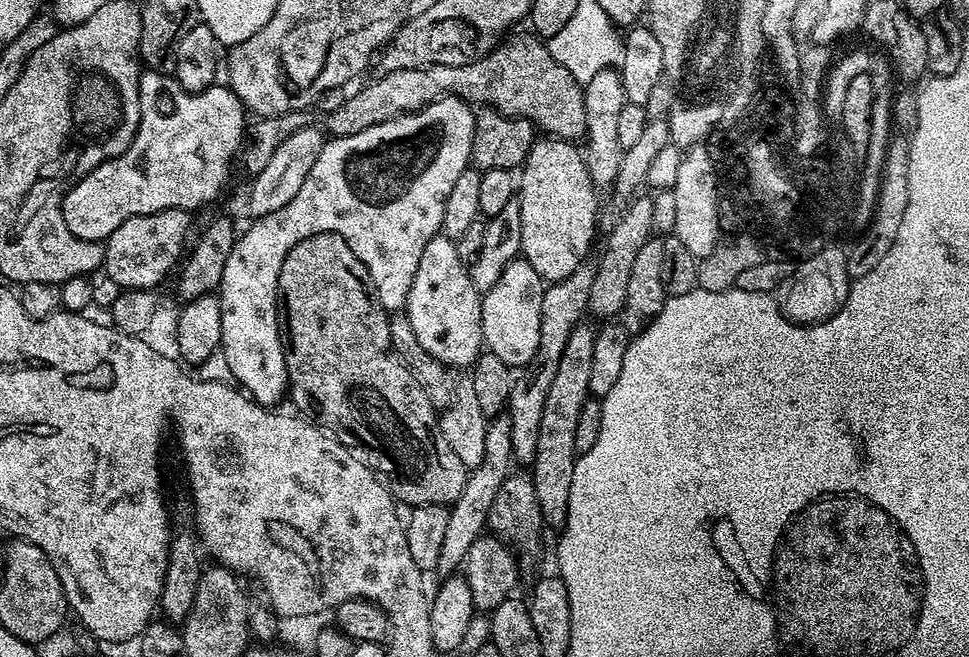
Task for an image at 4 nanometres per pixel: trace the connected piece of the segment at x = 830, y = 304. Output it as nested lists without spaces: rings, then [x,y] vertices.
[[[836,247],[823,248],[818,254],[799,261],[793,267],[790,278],[776,289],[774,299],[785,318],[802,324],[815,324],[830,319],[846,302],[850,283],[848,257],[845,249]]]

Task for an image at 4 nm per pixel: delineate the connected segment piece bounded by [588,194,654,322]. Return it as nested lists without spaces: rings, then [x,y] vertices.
[[[637,195],[631,201],[632,205],[620,216],[620,221],[608,232],[608,241],[604,244],[604,253],[600,256],[600,261],[595,261],[594,286],[590,286],[590,302],[588,312],[591,315],[601,316],[601,321],[608,322],[619,317],[624,311],[626,302],[626,290],[630,283],[630,270],[634,267],[634,257],[638,255],[638,250],[646,246],[646,242],[653,235],[652,227],[653,207],[652,196]]]

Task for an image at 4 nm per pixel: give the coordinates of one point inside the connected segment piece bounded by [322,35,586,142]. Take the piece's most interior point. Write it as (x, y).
(522, 79)

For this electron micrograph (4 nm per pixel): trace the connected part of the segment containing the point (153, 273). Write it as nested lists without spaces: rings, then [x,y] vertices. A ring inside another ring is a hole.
[[[167,208],[161,212],[135,216],[122,222],[122,226],[118,226],[118,230],[114,230],[114,234],[110,234],[107,240],[103,241],[103,275],[113,279],[120,290],[159,289],[159,284],[168,275],[173,275],[174,269],[185,255],[184,239],[187,238],[188,227],[192,224],[188,216],[191,215],[183,208]]]

